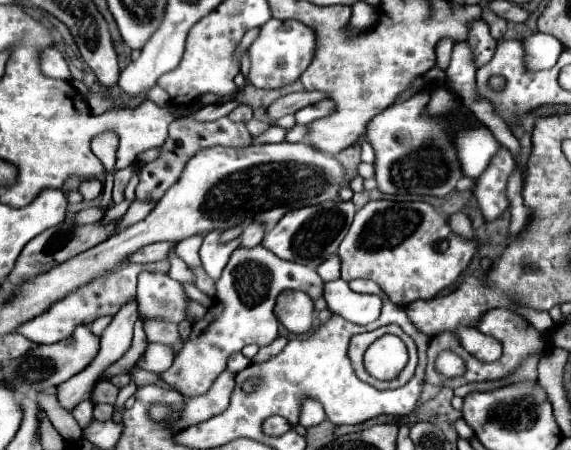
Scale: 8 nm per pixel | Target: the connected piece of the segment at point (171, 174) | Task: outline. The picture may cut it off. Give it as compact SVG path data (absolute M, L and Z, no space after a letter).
M179 117L175 119L175 123L171 123L169 127L169 137L161 147L161 153L155 161L147 163L141 173L139 173L139 185L137 185L137 199L139 201L159 201L163 197L163 193L179 181L187 161L201 149L207 147L249 147L253 145L253 137L249 135L247 127L243 123L231 123L229 117L223 117L219 121L213 123L201 123L195 121L193 117Z

